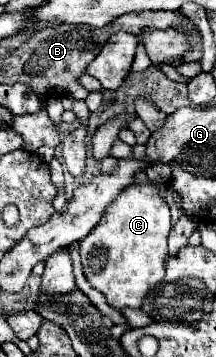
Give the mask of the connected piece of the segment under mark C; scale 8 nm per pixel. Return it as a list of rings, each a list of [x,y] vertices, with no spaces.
[[[136,183],[126,187],[108,207],[102,219],[98,221],[96,229],[80,241],[80,257],[84,275],[90,281],[90,285],[98,291],[102,291],[112,307],[118,311],[124,307],[140,307],[146,293],[156,287],[164,277],[164,259],[168,255],[166,239],[170,233],[170,207],[162,201],[158,187],[154,183]]]

